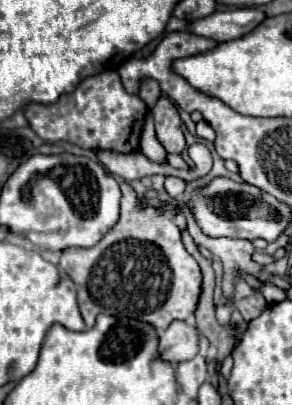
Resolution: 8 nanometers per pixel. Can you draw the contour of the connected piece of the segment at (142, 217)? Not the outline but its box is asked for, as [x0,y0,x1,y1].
[60,184,202,332]

